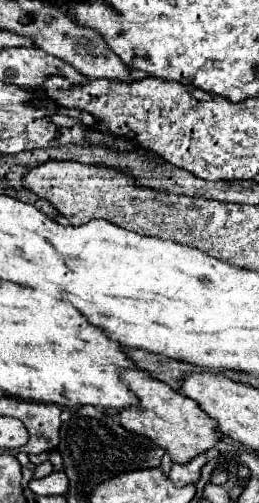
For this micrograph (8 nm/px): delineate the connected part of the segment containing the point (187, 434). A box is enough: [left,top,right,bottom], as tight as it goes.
[119,370,219,464]

